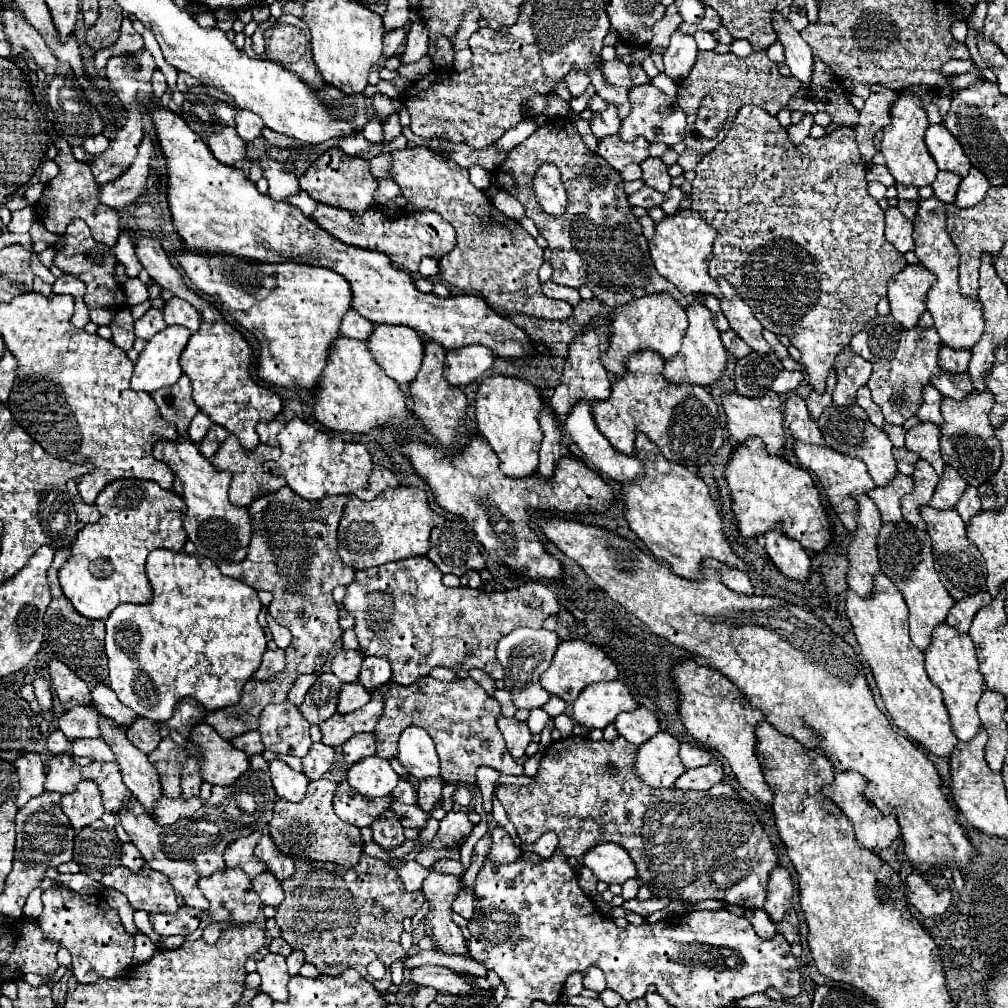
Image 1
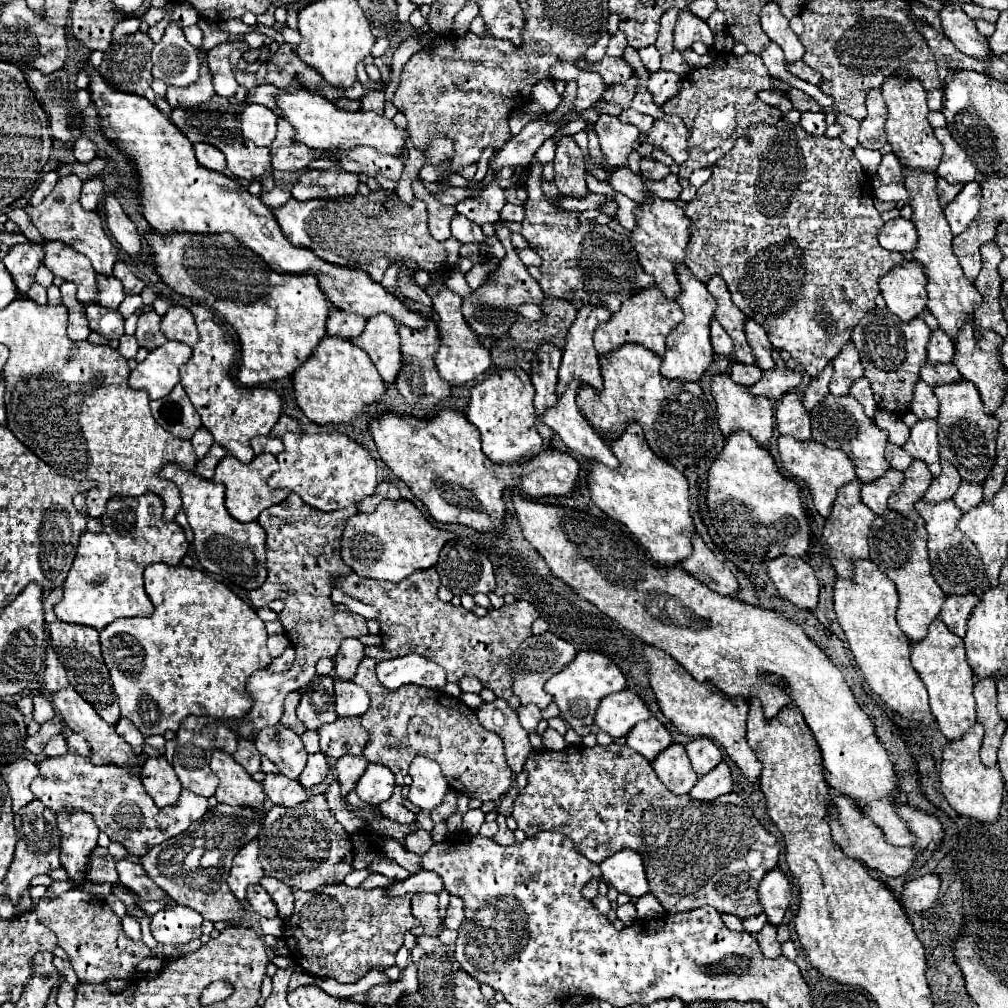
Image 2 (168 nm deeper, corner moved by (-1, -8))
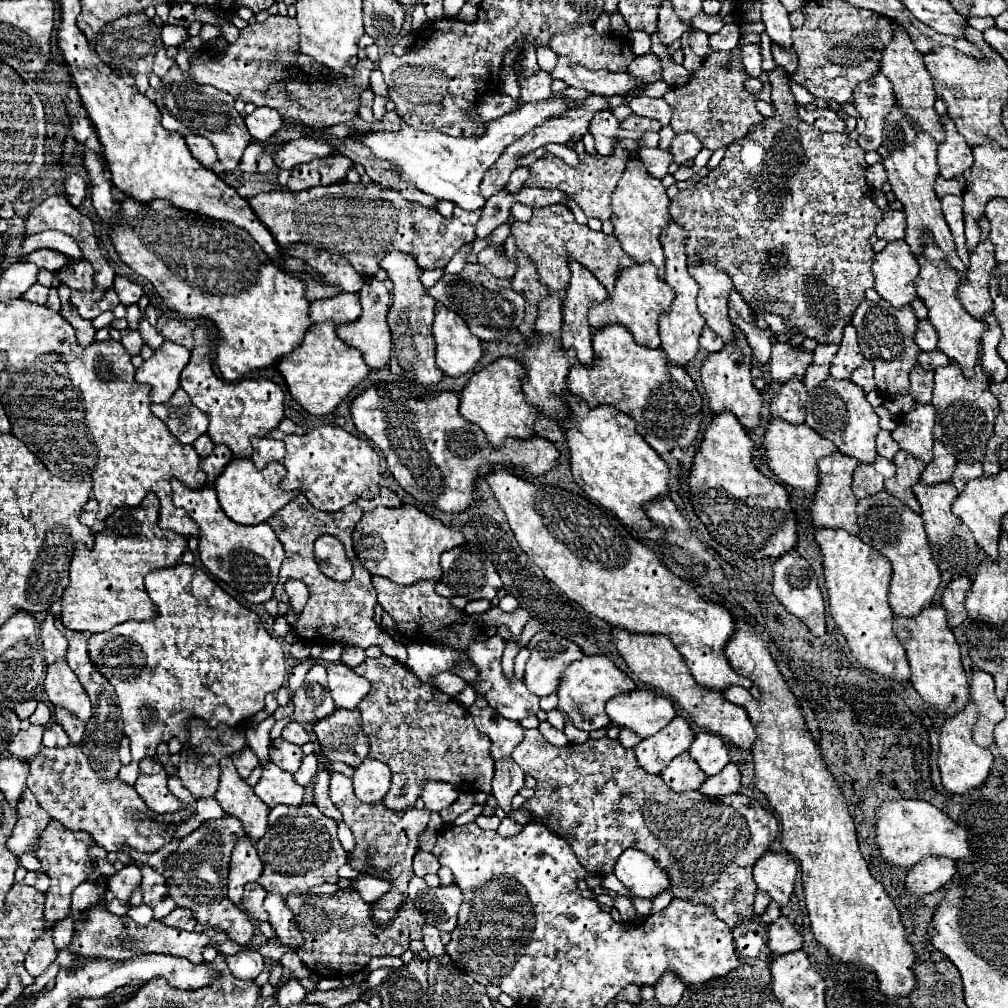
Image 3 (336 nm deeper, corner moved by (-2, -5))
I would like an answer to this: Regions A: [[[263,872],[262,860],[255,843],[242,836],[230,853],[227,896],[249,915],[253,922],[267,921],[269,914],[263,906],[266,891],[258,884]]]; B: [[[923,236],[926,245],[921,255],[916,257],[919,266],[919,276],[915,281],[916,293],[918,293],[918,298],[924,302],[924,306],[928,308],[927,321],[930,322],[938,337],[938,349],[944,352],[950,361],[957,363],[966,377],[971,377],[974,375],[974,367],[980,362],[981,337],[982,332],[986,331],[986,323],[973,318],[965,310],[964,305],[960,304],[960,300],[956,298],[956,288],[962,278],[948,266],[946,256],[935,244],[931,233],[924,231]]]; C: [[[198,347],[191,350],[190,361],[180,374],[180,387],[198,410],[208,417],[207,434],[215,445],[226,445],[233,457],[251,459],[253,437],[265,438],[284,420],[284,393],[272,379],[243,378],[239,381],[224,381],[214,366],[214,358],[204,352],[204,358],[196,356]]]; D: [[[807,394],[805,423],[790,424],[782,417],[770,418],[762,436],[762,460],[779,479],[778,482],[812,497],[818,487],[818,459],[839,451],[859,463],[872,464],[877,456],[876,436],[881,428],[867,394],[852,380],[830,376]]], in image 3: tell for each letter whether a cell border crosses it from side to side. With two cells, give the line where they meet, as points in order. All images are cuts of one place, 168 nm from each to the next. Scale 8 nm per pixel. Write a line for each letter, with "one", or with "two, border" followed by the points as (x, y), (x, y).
A: two, border (257, 882), (251, 881), (243, 888), (240, 905)
B: one
C: one
D: two, border (805, 423), (819, 435), (827, 438), (837, 450)

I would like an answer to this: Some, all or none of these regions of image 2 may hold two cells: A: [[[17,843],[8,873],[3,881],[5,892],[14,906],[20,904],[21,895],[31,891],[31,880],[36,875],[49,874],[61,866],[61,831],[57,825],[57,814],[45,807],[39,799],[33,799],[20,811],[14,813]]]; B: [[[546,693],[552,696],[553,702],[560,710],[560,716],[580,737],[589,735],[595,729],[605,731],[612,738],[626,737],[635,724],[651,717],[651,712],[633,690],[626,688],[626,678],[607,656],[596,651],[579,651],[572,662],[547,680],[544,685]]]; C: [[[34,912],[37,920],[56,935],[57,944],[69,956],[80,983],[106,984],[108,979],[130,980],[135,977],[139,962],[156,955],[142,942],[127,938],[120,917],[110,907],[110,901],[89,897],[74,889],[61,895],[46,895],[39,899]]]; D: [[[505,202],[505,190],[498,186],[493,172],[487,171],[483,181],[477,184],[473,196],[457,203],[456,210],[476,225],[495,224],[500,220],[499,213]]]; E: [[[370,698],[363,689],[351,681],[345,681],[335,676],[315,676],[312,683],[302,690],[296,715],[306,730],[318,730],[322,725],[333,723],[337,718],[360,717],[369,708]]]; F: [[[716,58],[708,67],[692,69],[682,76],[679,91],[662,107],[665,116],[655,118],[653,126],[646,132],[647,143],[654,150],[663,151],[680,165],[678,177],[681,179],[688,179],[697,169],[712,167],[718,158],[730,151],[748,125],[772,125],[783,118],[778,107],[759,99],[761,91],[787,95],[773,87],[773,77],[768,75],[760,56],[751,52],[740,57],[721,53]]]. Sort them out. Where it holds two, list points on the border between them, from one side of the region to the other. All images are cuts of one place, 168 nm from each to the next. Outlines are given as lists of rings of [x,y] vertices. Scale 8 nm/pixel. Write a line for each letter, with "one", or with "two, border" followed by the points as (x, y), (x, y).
A: one
B: two, border (625, 688), (610, 692), (598, 703), (592, 718), (595, 728)
C: one
D: one
E: two, border (335, 677), (333, 679), (334, 707), (338, 717)
F: two, border (665, 114), (675, 114), (689, 131), (687, 139), (688, 156), (680, 165)

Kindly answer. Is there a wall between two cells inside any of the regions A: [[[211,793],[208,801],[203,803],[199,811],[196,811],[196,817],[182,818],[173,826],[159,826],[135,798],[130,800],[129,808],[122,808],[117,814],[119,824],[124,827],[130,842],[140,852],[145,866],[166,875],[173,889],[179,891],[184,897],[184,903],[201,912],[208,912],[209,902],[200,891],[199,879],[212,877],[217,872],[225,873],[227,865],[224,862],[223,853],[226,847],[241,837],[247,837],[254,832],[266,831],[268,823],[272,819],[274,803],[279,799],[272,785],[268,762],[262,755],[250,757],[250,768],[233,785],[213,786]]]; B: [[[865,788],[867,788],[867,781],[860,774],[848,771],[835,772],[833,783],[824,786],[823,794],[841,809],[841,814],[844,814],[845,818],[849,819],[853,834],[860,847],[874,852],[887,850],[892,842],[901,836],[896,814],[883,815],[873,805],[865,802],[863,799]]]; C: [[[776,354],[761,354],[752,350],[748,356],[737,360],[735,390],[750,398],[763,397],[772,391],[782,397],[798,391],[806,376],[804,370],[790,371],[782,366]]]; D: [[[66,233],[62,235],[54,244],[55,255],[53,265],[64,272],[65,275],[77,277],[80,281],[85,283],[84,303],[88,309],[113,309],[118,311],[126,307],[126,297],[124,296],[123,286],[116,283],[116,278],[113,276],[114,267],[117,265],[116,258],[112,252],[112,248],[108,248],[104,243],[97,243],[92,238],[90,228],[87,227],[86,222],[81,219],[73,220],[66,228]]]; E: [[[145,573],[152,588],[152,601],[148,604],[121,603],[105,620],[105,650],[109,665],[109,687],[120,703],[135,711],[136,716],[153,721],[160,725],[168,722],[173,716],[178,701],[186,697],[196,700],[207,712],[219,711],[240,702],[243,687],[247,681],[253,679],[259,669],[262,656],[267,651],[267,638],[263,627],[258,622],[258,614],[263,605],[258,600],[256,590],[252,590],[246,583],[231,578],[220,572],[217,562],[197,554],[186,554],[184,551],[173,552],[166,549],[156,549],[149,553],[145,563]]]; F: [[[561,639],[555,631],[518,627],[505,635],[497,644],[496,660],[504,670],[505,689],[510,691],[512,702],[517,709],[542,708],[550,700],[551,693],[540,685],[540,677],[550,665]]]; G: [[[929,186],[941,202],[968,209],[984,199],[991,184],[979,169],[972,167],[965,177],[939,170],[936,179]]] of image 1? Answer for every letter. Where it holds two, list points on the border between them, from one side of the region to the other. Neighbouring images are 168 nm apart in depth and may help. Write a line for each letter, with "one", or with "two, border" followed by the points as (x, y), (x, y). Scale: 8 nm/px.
A: one
B: one
C: one
D: one
E: one
F: one
G: two, border (962, 177), (955, 191), (953, 203)

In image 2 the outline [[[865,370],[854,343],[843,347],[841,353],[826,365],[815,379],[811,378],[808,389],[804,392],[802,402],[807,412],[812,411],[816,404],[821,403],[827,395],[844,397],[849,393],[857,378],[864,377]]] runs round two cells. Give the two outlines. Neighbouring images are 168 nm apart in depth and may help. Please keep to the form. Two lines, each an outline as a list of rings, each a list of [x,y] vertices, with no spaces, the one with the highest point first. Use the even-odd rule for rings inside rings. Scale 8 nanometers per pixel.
[[[851,340],[843,347],[841,353],[833,358],[832,365],[834,370],[828,385],[830,395],[844,397],[857,378],[864,377],[865,373],[859,353]]]
[[[832,362],[826,365],[815,379],[811,378],[808,389],[804,392],[802,402],[807,412],[812,411],[816,404],[821,403],[825,396],[830,395],[828,385],[833,374]]]

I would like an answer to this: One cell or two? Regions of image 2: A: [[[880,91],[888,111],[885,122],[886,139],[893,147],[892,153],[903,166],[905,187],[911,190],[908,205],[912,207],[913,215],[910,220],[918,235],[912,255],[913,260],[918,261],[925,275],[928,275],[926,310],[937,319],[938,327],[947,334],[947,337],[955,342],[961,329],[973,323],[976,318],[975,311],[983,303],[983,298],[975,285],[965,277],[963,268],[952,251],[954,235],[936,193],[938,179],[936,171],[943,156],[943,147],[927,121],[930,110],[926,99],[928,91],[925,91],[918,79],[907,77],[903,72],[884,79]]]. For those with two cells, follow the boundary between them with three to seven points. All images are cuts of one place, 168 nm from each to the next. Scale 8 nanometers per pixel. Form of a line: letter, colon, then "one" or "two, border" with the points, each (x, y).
A: two, border (903, 166), (919, 170), (935, 174)

